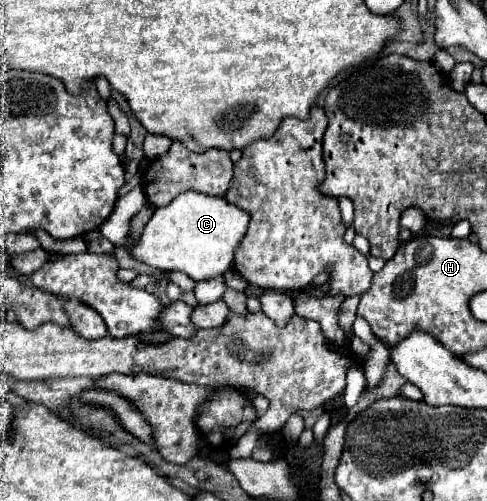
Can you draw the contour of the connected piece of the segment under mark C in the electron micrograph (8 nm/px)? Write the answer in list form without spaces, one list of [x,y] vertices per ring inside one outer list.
[[[141,186],[133,188],[125,196],[121,196],[115,204],[111,218],[99,228],[101,234],[113,242],[117,248],[125,248],[135,260],[163,270],[163,272],[185,272],[193,280],[207,280],[213,276],[221,276],[231,268],[235,248],[247,232],[249,214],[231,206],[225,198],[207,196],[201,192],[181,192],[171,200],[171,204],[155,210],[151,220],[143,226],[143,232],[133,238],[131,220],[137,214],[137,192]]]

